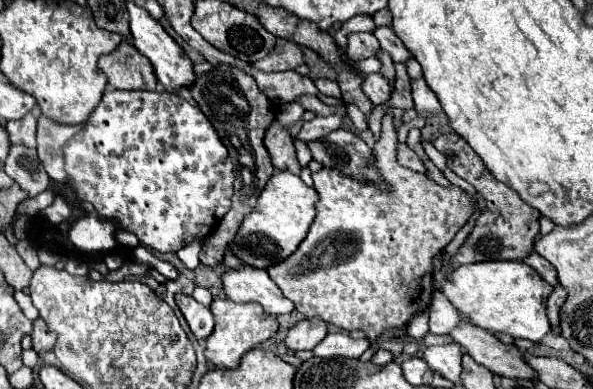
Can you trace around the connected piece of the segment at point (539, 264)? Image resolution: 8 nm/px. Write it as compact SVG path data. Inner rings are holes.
M532 251L532 253L524 259L524 263L530 265L532 269L536 269L536 273L538 273L546 283L550 283L552 287L558 283L558 279L556 279L556 269L554 269L544 257L540 257L536 251Z

